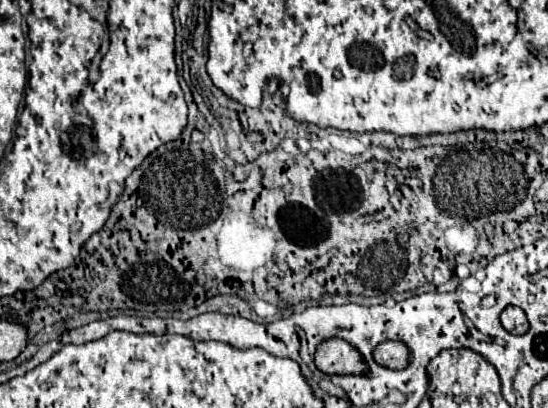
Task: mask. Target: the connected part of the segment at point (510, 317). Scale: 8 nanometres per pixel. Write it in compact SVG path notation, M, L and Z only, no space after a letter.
M506 307L500 315L502 327L512 335L524 335L528 331L528 319L520 307Z

